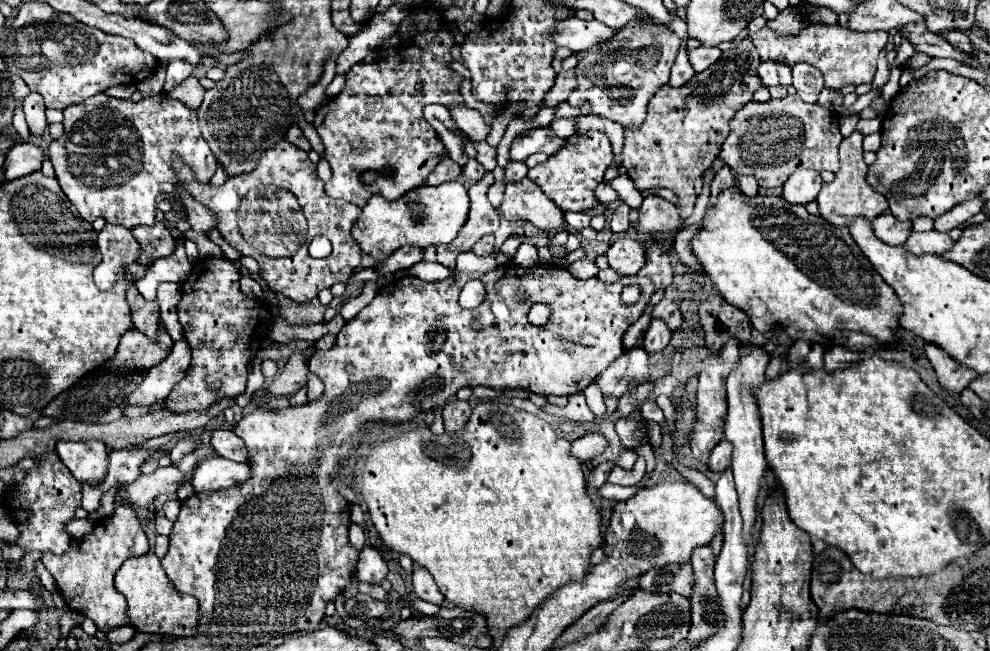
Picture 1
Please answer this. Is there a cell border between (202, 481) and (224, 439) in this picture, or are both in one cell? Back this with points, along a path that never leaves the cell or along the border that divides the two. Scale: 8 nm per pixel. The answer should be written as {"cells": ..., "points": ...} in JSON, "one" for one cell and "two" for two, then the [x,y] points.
{"cells":"two","points":[[213,454],[219,455],[220,457],[225,457],[226,459],[231,459],[232,461],[237,461],[238,463],[247,462]]}

